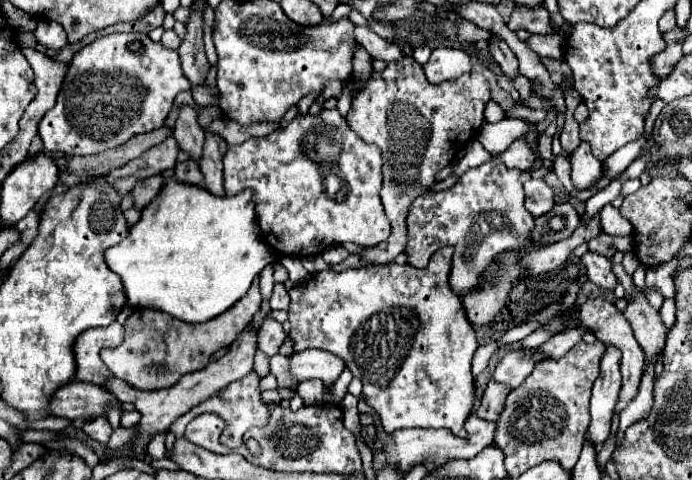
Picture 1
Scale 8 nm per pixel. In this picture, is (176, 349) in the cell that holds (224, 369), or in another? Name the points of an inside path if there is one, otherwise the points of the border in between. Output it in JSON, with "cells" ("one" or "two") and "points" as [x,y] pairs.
{"cells":"two","points":[[141,391],[157,391],[158,389],[173,387],[183,376],[200,371],[200,369],[211,363]]}

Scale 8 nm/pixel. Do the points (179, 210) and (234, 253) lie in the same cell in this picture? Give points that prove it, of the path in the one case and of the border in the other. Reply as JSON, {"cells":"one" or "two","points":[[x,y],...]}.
{"cells":"one","points":[[220,251]]}

